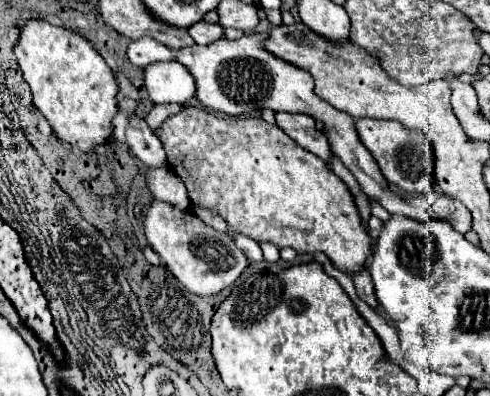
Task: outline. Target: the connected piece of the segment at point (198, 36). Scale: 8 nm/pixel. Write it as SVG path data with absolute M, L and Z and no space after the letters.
M201 21L201 23L195 23L193 27L189 27L189 35L195 39L197 45L209 45L223 37L223 27Z

